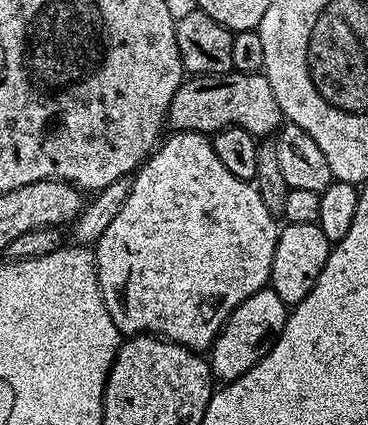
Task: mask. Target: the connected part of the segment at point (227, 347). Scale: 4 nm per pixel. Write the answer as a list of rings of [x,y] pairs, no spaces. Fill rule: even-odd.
[[[271,288],[254,292],[254,296],[242,300],[242,304],[238,304],[238,308],[230,312],[220,329],[220,335],[212,341],[210,365],[213,379],[217,383],[227,384],[250,372],[250,368],[254,368],[254,364],[258,364],[258,360],[262,360],[262,356],[266,356],[266,352],[270,352],[270,348],[278,340],[289,313],[289,307],[285,306],[278,292]]]

